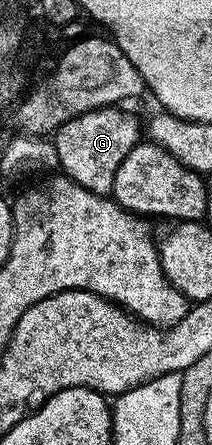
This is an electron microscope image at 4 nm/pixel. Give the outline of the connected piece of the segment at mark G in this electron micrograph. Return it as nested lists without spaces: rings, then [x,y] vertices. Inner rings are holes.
[[[114,107],[100,111],[90,111],[82,116],[71,118],[60,128],[53,139],[60,170],[74,183],[89,192],[108,198],[114,189],[116,174],[123,162],[142,142],[138,119]]]

